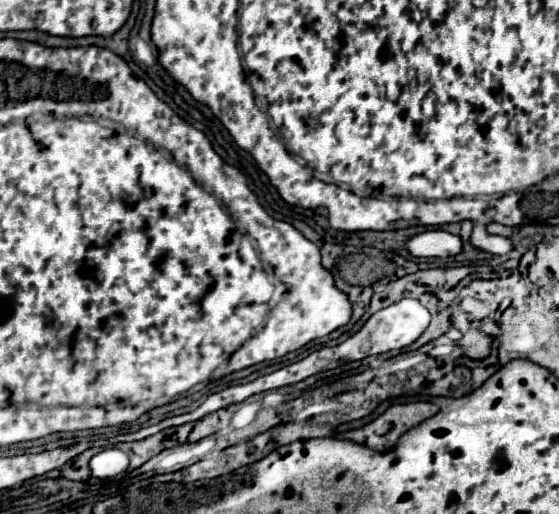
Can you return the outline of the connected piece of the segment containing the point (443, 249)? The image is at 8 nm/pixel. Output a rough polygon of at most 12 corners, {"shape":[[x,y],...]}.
{"shape":[[442,229],[406,243],[414,257],[452,257],[462,239]]}

